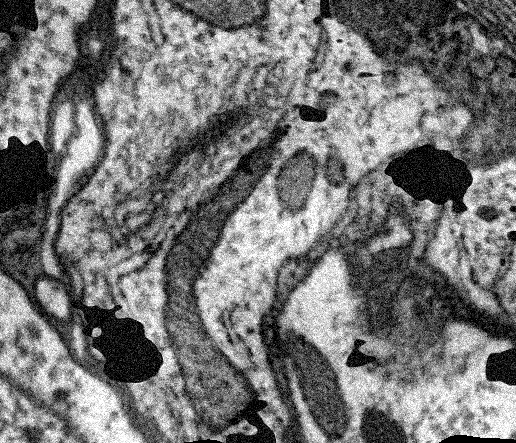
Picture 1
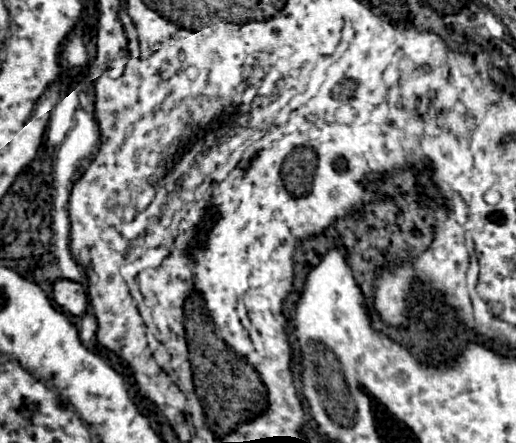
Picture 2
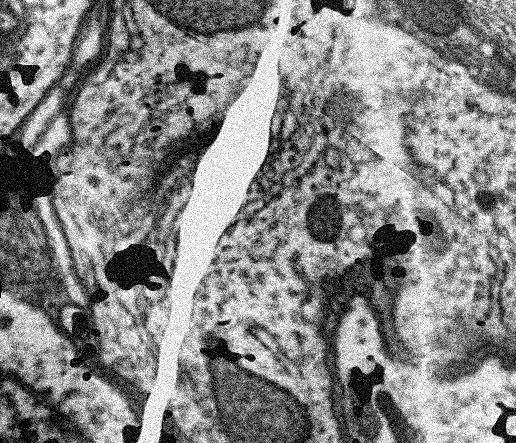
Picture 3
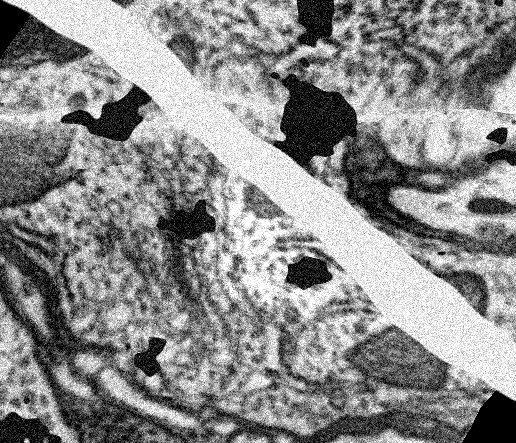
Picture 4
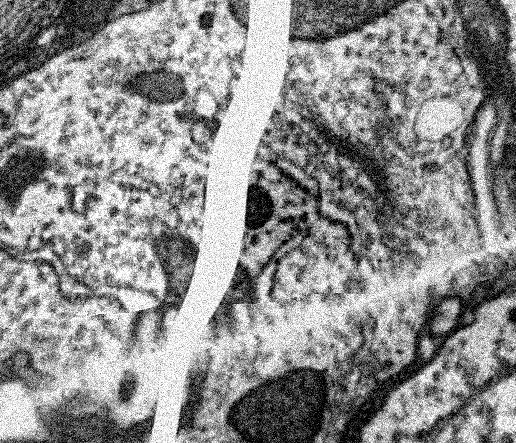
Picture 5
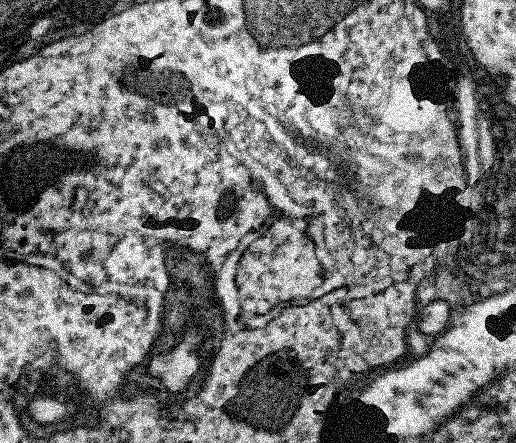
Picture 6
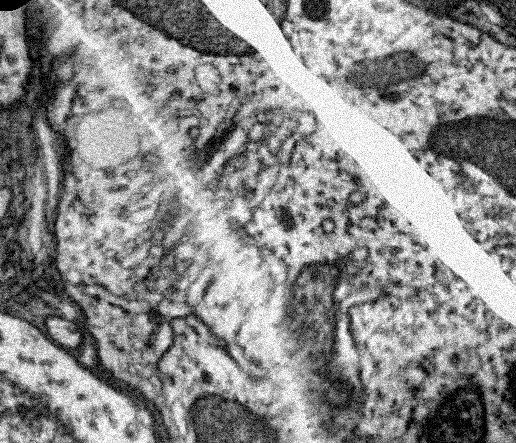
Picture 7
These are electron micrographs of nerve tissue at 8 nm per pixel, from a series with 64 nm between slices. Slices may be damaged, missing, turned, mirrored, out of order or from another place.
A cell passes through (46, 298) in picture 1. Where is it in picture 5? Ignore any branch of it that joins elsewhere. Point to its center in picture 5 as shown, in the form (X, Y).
(445, 317)

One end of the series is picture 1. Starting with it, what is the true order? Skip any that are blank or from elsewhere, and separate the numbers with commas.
1, 2, 3, 4, 5, 6, 7

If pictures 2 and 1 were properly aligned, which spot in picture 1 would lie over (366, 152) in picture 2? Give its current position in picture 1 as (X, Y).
(357, 160)

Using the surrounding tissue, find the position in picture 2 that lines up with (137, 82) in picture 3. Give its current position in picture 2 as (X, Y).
(149, 70)

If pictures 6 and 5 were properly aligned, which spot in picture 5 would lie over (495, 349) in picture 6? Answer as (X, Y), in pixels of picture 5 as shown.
(497, 348)

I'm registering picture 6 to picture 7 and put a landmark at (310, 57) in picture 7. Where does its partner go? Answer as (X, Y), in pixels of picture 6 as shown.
(219, 69)

